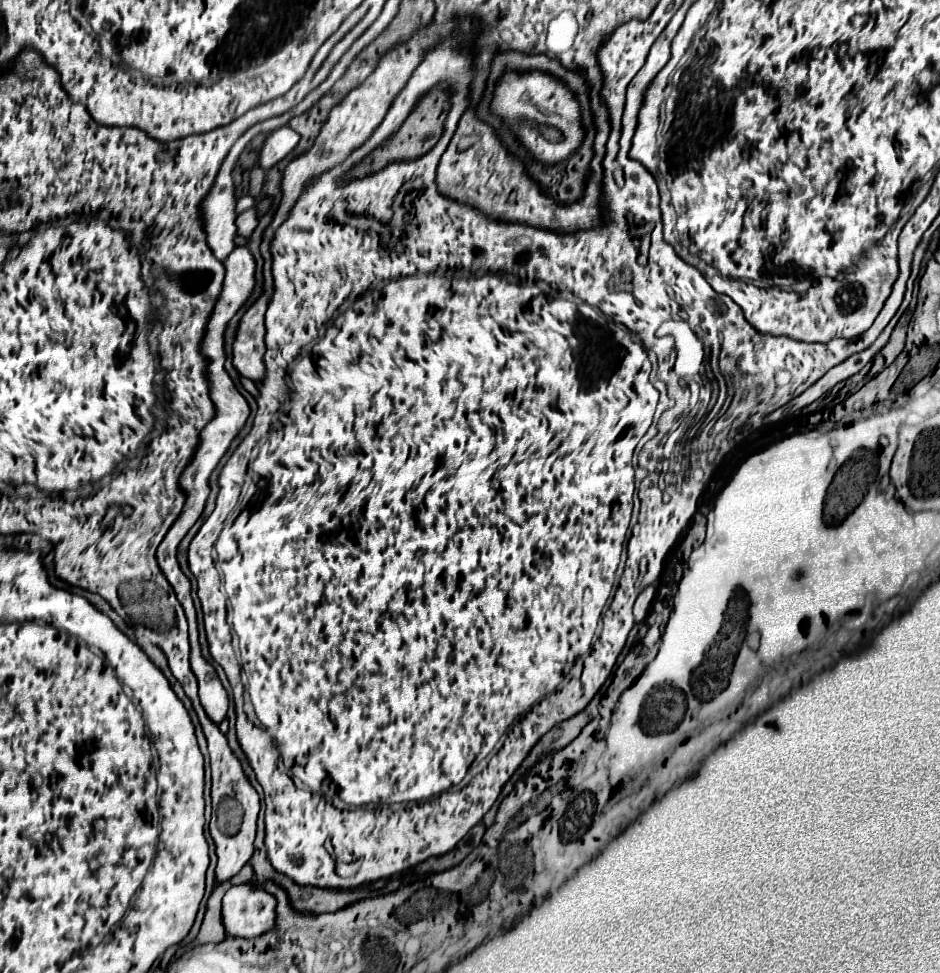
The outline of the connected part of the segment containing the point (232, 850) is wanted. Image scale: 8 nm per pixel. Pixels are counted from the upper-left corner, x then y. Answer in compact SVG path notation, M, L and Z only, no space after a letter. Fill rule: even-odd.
M214 819L210 823L210 833L216 843L216 855L218 855L218 867L216 867L216 877L222 881L232 879L238 875L238 871L248 865L252 853L254 853L254 839L256 839L256 825L244 825L240 827L240 833L234 837L224 837Z

